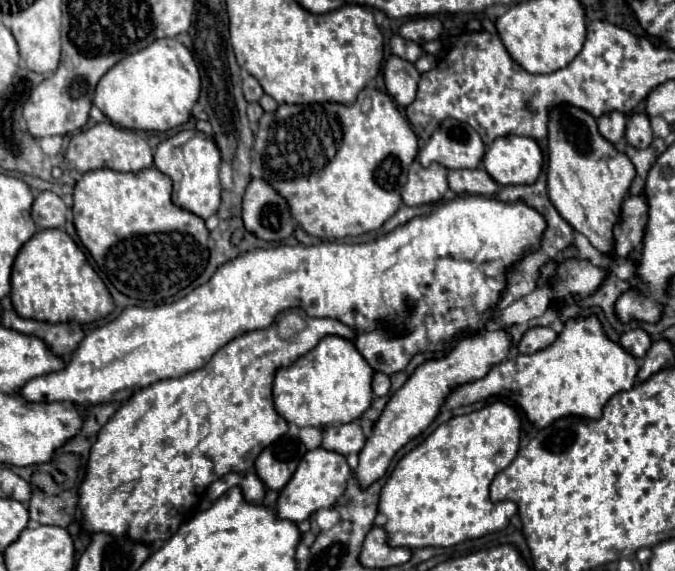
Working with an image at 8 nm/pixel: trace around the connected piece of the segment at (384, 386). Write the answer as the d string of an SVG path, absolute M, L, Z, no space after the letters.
M376 373L376 375L374 375L374 383L372 383L372 387L374 387L376 397L386 395L388 389L390 389L390 377L384 375L384 373Z

